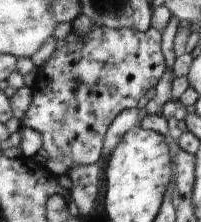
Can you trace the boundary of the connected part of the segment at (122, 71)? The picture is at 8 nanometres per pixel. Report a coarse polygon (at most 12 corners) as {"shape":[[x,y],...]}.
{"shape":[[162,31],[57,42],[21,122],[57,162],[95,164],[163,78]]}

